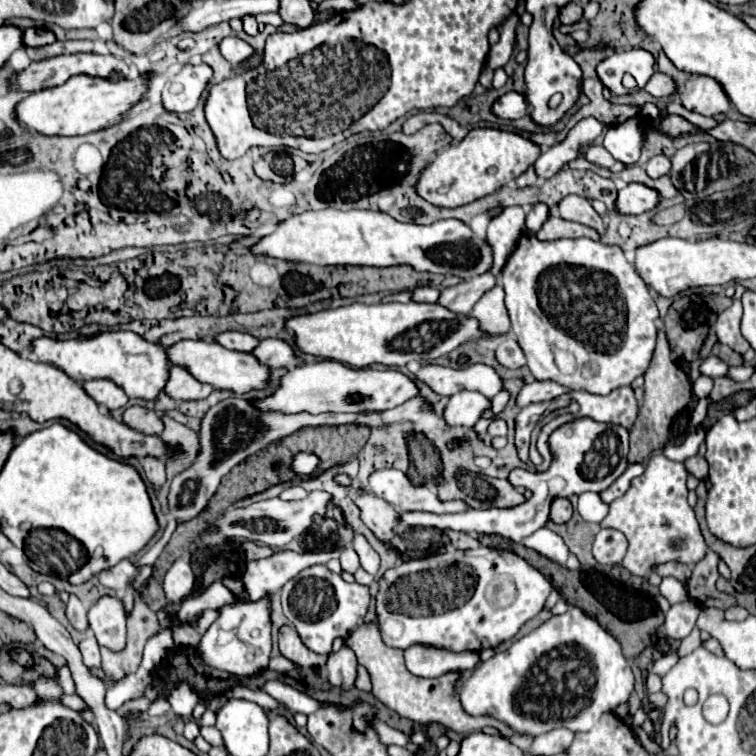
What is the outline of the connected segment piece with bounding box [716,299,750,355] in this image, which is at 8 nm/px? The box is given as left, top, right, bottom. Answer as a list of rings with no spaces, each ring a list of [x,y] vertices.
[[[734,300],[732,307],[729,307],[720,315],[720,324],[716,324],[716,337],[720,343],[728,345],[736,353],[744,355],[750,345],[742,337],[740,322],[743,315],[743,306],[741,300]]]

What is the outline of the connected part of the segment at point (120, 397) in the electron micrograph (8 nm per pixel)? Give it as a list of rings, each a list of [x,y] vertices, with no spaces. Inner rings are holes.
[[[96,379],[82,383],[82,389],[98,403],[104,405],[108,411],[116,411],[128,405],[128,395],[108,379]]]

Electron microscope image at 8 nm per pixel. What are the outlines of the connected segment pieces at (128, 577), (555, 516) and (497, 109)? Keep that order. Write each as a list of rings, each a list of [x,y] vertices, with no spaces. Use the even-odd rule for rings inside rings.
[[[124,559],[120,561],[118,565],[114,565],[112,569],[104,569],[98,573],[98,581],[104,585],[104,587],[110,587],[114,591],[122,591],[126,589],[126,585],[138,577],[138,571],[134,569],[134,565]]]
[[[554,499],[552,507],[550,507],[550,521],[556,525],[568,523],[572,517],[572,505],[568,499]]]
[[[510,91],[506,95],[502,95],[492,111],[498,115],[498,117],[504,117],[504,119],[520,119],[526,115],[528,111],[528,101],[524,97],[524,93],[516,93],[516,91]]]

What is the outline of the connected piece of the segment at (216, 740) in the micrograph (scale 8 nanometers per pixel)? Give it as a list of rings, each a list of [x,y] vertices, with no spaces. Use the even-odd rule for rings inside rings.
[[[202,727],[202,729],[200,729],[200,735],[202,735],[210,745],[214,745],[214,747],[222,745],[222,735],[220,735],[220,731],[218,731],[216,727]]]

